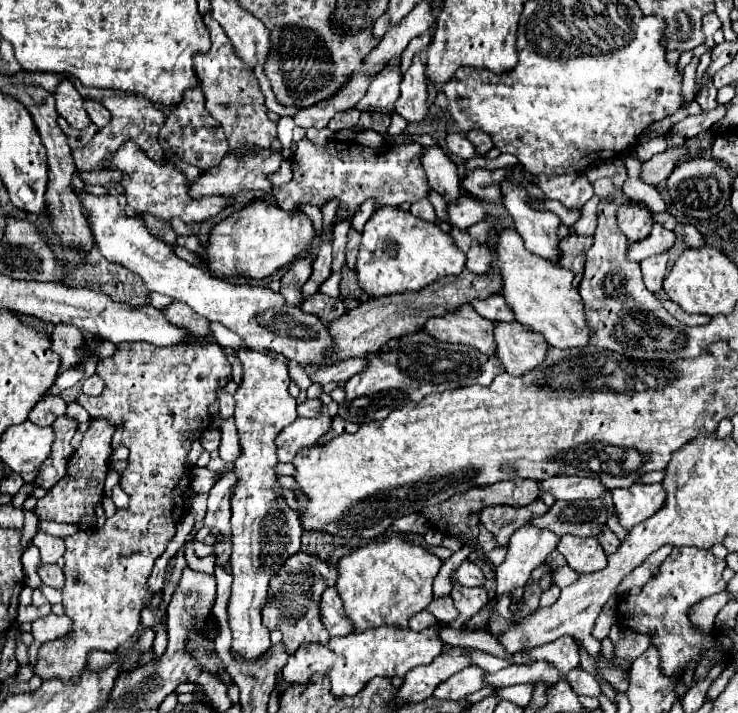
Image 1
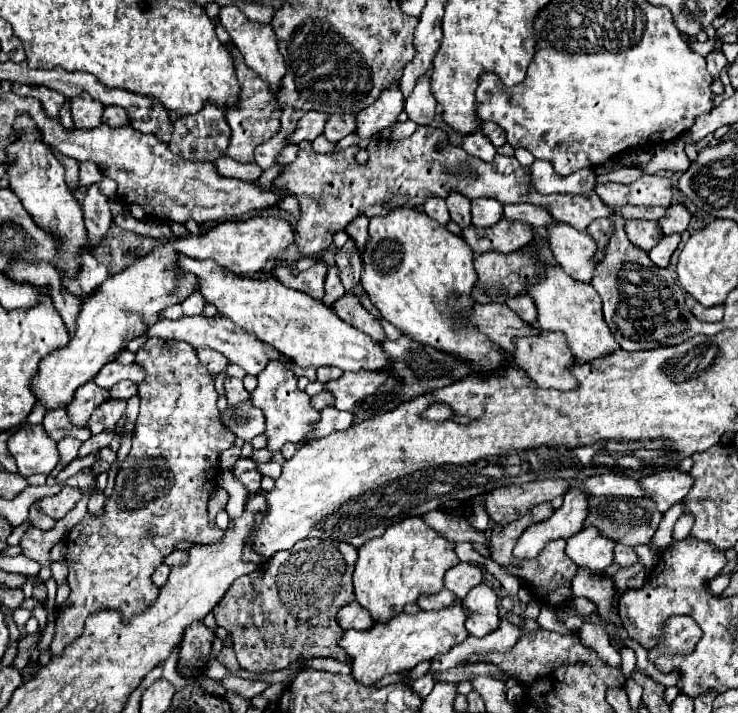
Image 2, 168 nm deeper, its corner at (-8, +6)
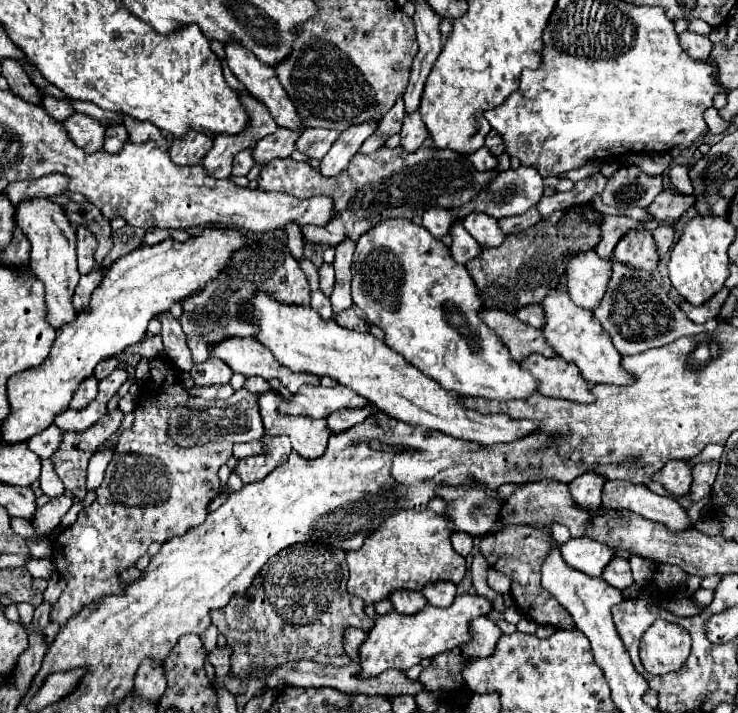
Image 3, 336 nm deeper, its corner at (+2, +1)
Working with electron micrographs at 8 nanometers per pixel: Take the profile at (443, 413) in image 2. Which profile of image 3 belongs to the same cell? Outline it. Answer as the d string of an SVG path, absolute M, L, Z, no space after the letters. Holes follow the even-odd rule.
M256 293L252 307L250 307L248 319L260 329L256 339L260 343L264 343L282 365L290 367L292 371L306 371L312 375L328 375L332 379L336 379L338 383L350 387L352 391L356 391L358 395L362 395L364 399L372 401L372 405L376 405L380 411L384 411L386 415L410 423L410 425L424 425L428 429L436 429L442 431L446 435L452 435L456 439L466 439L472 443L480 443L480 445L494 445L494 443L512 443L518 441L526 435L532 435L538 429L536 421L528 421L528 419L512 419L510 415L482 415L478 411L466 409L460 403L460 395L454 391L446 391L442 389L432 377L426 377L418 367L414 367L412 363L408 363L400 353L392 351L384 341L376 339L372 333L358 333L346 327L340 327L334 319L324 321L312 307L296 307L296 305L280 305L278 301L270 301L270 297L266 293Z

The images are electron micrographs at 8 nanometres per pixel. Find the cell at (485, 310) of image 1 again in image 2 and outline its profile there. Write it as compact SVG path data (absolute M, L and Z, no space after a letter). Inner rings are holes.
M520 294L520 296L508 298L504 304L510 310L514 310L524 322L528 322L528 324L536 322L536 306L534 306L534 302L532 302L532 298L528 294Z

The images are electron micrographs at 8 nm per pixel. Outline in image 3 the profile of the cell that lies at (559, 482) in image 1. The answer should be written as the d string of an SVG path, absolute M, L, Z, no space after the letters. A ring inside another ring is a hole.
M606 481L602 505L606 509L628 509L640 513L644 519L664 523L674 533L692 527L688 513L676 499L660 497L648 487L634 485L630 481Z

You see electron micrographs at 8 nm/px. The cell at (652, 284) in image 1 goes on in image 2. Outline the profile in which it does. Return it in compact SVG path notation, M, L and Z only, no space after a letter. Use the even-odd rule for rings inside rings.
M674 234L674 236L664 236L664 238L656 244L656 248L652 248L652 250L648 252L650 260L652 260L658 268L668 268L670 256L672 256L672 252L676 250L678 242L680 242L680 236L678 236L678 234Z

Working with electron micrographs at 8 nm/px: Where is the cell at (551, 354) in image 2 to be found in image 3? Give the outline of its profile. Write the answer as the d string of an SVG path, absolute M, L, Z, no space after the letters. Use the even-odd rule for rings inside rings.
M528 355L522 369L530 371L540 381L540 393L546 397L560 397L576 403L592 403L596 397L590 393L590 383L580 377L576 365L562 357L548 359L544 355Z

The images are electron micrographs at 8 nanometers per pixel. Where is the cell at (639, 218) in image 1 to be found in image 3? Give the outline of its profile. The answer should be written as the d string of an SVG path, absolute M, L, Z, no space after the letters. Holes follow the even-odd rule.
M634 229L628 233L628 237L622 237L614 249L614 259L652 275L656 273L660 261L656 253L656 243L648 229Z

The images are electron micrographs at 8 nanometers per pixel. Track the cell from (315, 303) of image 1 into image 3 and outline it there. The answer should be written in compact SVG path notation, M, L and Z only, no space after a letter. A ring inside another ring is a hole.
M352 309L348 311L342 311L336 321L342 325L342 327L348 327L348 329L356 329L356 331L368 331L368 323L364 319L360 319Z

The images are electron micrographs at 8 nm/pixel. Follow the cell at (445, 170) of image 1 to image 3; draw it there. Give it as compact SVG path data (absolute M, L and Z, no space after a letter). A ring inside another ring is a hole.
M456 223L452 229L450 229L450 235L452 235L452 247L450 247L450 255L456 263L462 263L466 265L468 261L480 257L482 249L480 245L476 245L476 241L470 237L470 233L460 225Z

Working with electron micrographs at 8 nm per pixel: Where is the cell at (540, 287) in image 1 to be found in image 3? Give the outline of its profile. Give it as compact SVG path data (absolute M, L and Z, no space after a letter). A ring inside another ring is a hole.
M556 289L556 293L550 293L550 297L542 301L542 305L546 311L546 327L542 329L546 341L556 349L556 353L564 361L574 363L580 369L580 375L588 383L592 385L598 385L598 383L632 385L636 381L632 373L622 369L622 355L612 345L612 339L602 327L602 323L586 309L580 309L578 305L574 305L568 293Z

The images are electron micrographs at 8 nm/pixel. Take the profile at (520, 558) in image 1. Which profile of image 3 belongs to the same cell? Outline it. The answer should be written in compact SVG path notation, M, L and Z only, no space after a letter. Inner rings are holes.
M584 473L580 477L576 477L576 481L572 481L570 493L572 499L586 509L596 509L602 503L602 487L604 487L606 479L600 477L598 473Z

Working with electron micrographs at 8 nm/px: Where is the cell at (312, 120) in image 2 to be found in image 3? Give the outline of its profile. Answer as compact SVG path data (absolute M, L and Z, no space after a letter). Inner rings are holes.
M278 127L276 133L264 137L260 143L256 143L256 147L252 149L252 157L258 165L266 165L272 159L278 157L290 157L292 151L296 149L296 139L300 137L300 133L292 133L290 129Z

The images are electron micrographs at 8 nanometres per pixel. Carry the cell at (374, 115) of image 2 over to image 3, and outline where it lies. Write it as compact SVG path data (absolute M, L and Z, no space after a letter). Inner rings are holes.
M368 121L368 125L352 125L352 129L346 129L340 133L340 137L334 141L330 151L320 161L320 173L324 177L334 177L340 171L344 171L350 163L350 159L358 153L360 145L376 131L376 123Z

